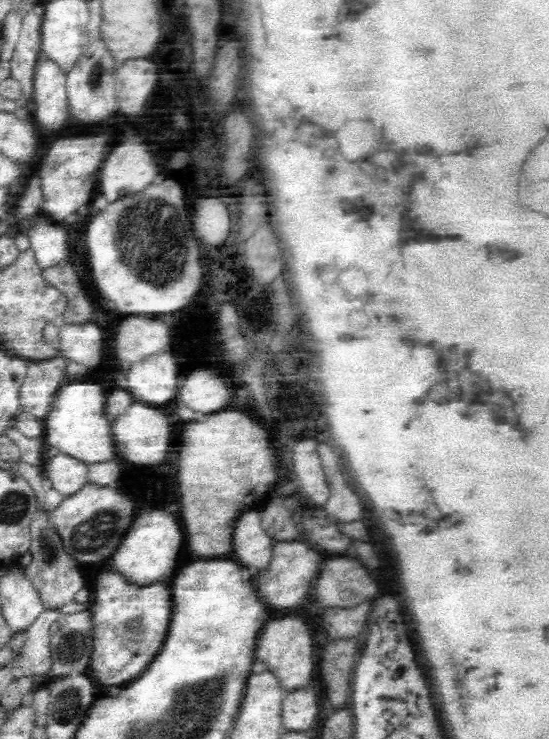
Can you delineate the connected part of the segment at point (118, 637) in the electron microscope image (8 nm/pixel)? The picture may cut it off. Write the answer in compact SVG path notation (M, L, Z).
M104 572L93 582L88 609L93 624L93 651L89 658L90 676L102 684L122 684L134 680L152 662L162 646L162 632L170 622L170 588L156 582L146 588L132 588L119 572Z

